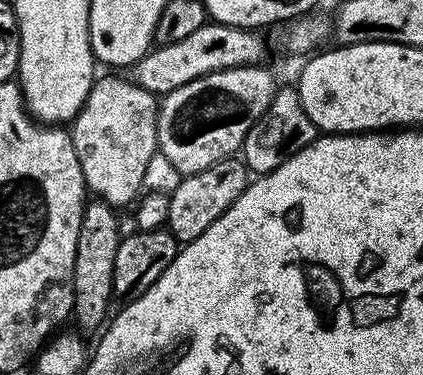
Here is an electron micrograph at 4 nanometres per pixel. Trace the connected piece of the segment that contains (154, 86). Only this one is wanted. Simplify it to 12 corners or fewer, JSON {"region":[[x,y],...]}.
{"region":[[207,22],[151,47],[134,83],[161,98],[216,70],[261,65],[257,31]]}

